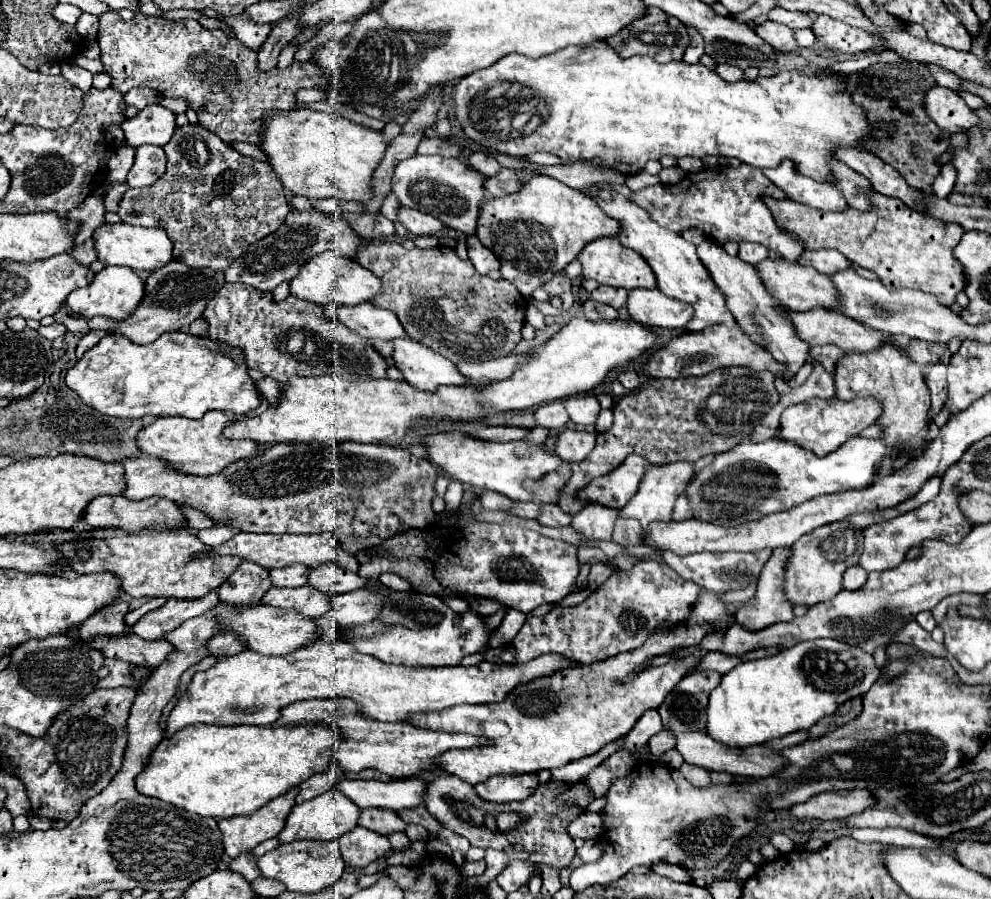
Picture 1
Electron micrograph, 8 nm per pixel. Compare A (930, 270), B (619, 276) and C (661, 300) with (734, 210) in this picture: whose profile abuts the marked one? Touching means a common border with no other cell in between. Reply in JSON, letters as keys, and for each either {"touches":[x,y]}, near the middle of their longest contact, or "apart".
{"A":{"touches":[776,222]},"B":"apart","C":"apart"}

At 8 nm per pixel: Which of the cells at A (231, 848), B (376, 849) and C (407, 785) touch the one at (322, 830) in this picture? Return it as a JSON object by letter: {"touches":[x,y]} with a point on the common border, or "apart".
{"A":{"touches":[286,820]},"B":{"touches":[347,831]},"C":{"touches":[348,797]}}

